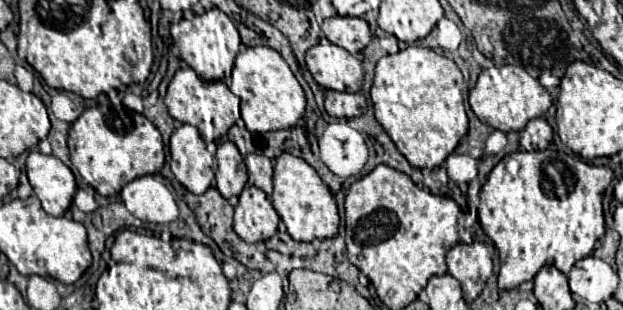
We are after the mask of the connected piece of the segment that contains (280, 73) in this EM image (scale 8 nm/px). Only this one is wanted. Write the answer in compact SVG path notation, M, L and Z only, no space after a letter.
M253 46L239 52L233 66L231 92L240 98L240 112L249 132L285 130L297 124L305 114L305 94L287 62L277 50L267 46Z

